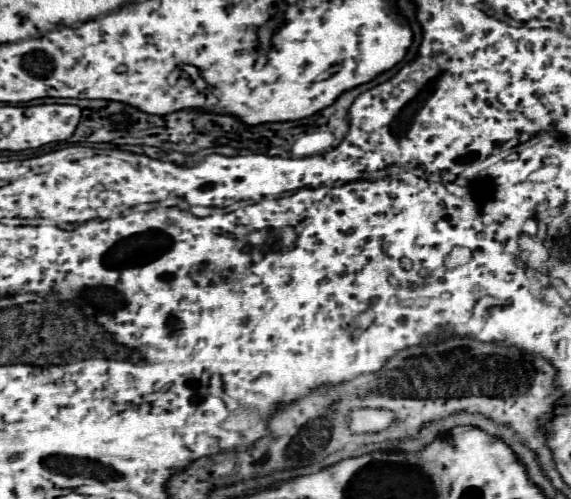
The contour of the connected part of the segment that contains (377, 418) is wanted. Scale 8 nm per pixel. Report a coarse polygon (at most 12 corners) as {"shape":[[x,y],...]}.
{"shape":[[388,409],[350,411],[352,433],[380,433],[398,419]]}

